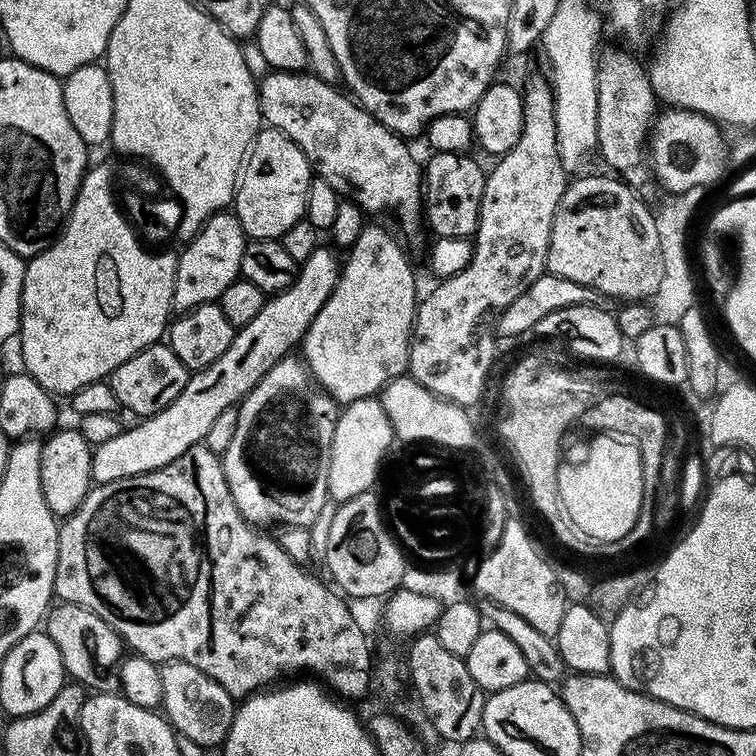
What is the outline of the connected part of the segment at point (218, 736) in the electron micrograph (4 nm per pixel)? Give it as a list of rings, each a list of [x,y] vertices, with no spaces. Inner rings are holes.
[[[173,660],[160,668],[164,703],[163,715],[185,741],[193,740],[204,748],[223,745],[232,725],[234,697],[226,694],[214,678],[202,674],[198,666],[190,666],[181,660]]]

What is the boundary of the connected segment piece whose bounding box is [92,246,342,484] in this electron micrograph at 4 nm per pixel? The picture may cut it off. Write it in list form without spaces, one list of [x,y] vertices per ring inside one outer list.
[[[316,247],[314,254],[310,254],[310,258],[299,265],[294,282],[289,288],[269,295],[264,301],[262,310],[258,310],[258,315],[252,321],[246,322],[246,326],[235,329],[230,346],[226,346],[226,351],[219,358],[214,358],[210,366],[197,368],[189,375],[185,388],[169,405],[153,416],[143,417],[133,428],[125,427],[117,437],[111,438],[110,441],[95,445],[92,454],[92,479],[96,484],[109,484],[118,482],[122,478],[134,478],[147,472],[158,472],[162,466],[174,462],[174,458],[186,454],[190,446],[204,441],[206,430],[214,426],[222,410],[237,407],[244,397],[254,390],[254,386],[262,382],[267,372],[279,360],[289,355],[295,344],[297,347],[303,341],[310,322],[314,322],[318,310],[326,306],[326,298],[330,298],[334,286],[340,281],[341,261],[339,259],[336,261],[335,254],[324,247]]]

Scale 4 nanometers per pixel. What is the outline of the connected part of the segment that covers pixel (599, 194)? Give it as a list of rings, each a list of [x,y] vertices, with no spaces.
[[[577,175],[562,194],[562,202],[554,214],[554,226],[550,230],[547,271],[553,276],[570,278],[582,286],[592,288],[601,297],[617,296],[620,302],[644,302],[652,298],[663,278],[662,249],[653,209],[639,200],[637,193],[615,175]]]

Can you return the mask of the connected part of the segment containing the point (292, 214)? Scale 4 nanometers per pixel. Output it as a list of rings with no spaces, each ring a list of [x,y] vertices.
[[[261,127],[248,149],[234,197],[234,214],[245,237],[249,241],[279,240],[294,222],[305,219],[306,194],[313,178],[306,154],[286,133]]]

